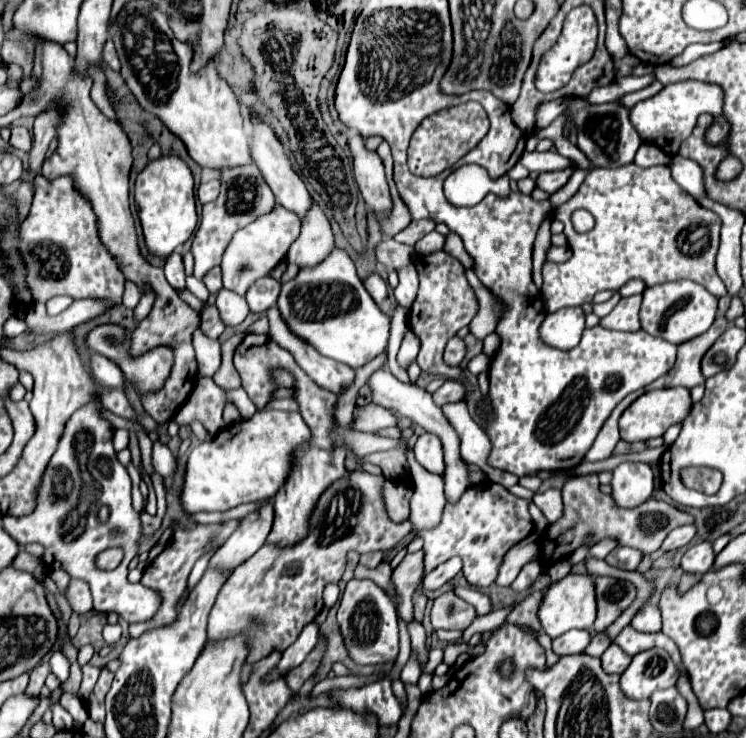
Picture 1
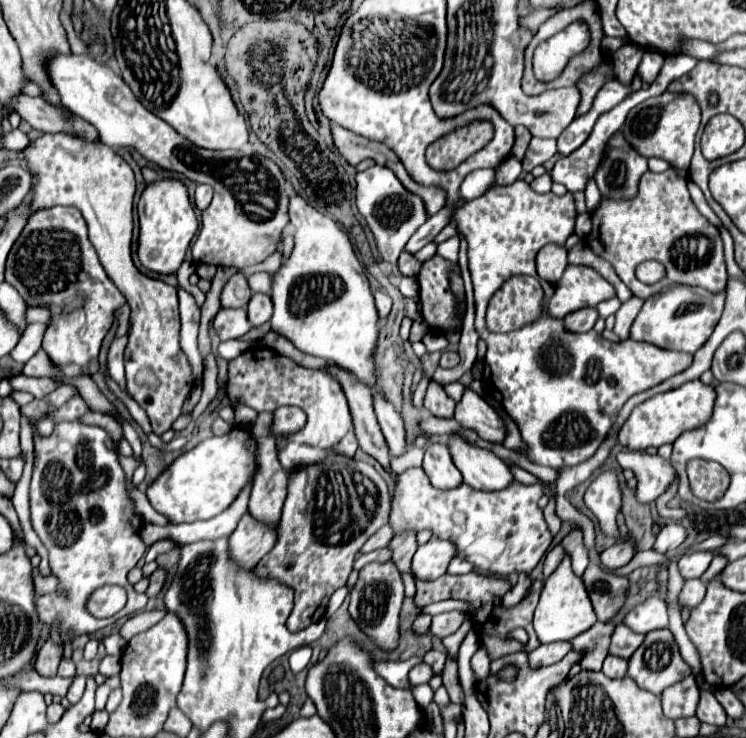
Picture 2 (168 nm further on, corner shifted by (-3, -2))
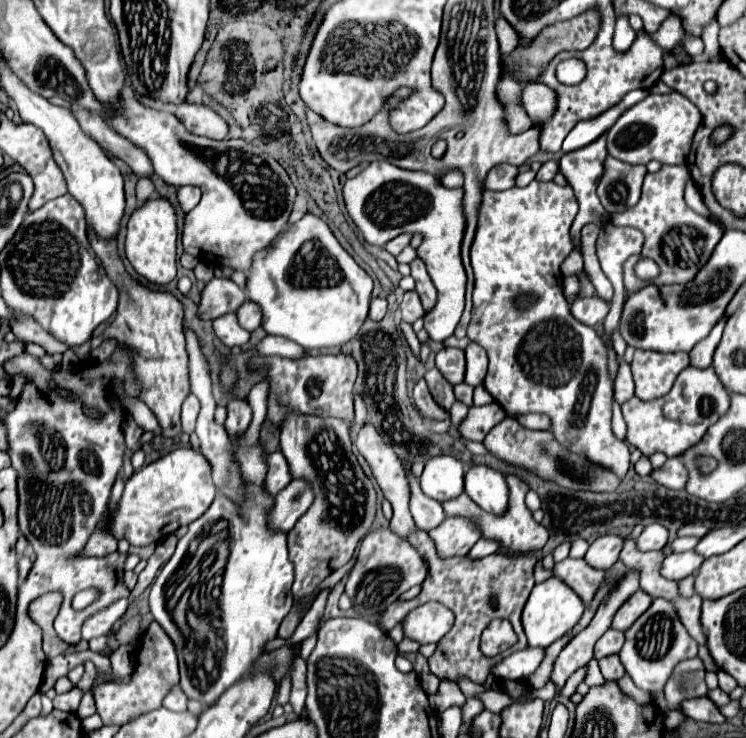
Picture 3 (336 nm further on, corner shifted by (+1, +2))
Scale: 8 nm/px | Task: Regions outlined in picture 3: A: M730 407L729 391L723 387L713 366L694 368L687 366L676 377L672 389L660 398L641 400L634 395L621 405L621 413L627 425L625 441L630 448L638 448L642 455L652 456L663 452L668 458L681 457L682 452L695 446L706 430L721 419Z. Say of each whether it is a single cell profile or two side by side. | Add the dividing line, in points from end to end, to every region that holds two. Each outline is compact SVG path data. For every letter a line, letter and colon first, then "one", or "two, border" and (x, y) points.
A: one

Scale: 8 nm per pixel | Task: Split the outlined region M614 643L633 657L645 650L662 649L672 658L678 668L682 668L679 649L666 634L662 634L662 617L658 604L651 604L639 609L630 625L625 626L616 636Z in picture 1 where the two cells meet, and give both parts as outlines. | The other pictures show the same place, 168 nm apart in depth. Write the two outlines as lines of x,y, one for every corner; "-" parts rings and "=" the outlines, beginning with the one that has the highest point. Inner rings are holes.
651,604
639,609
630,622
631,627
638,632
659,633
662,632
662,617
658,604
=
627,625
616,636
614,643
618,644
629,657
645,652
645,650
665,650
671,656
676,667
682,668
681,656
677,645
666,634
662,634
662,632
638,632
631,625

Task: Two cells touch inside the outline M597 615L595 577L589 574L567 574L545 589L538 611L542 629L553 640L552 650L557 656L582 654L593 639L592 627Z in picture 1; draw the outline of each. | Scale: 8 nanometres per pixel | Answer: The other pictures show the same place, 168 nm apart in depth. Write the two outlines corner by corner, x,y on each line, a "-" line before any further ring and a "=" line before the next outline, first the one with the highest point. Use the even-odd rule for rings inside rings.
567,574
558,582
551,583
545,589
542,606
538,611
539,621
547,636
552,639
566,634
569,630
593,631
597,615
595,577
589,574
=
573,629
553,639
552,650
557,656
582,654
593,639
592,631

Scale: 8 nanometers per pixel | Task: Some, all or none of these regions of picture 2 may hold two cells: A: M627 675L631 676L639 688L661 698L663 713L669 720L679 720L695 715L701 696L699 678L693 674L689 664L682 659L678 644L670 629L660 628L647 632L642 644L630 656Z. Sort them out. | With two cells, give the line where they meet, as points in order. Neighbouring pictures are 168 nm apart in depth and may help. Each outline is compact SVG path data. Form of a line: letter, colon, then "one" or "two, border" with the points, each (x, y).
A: two, border (692, 673), (671, 683), (659, 697)

